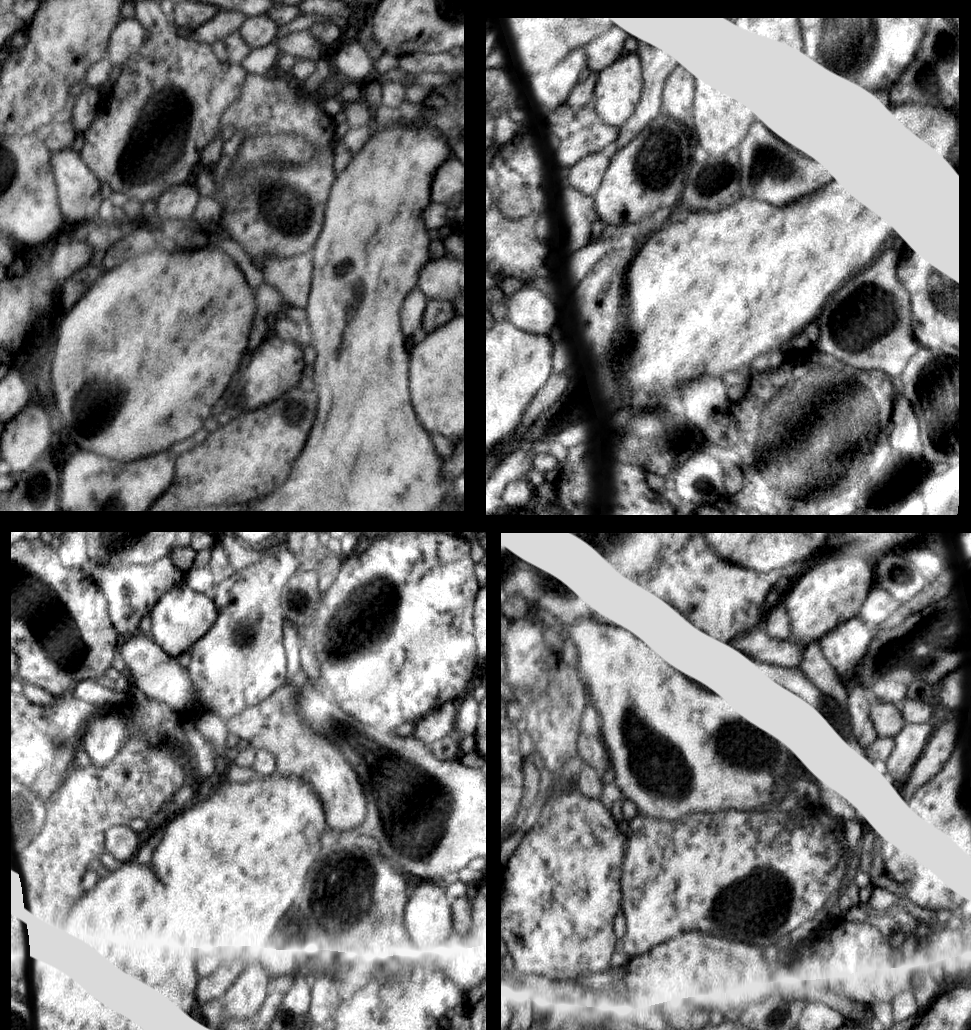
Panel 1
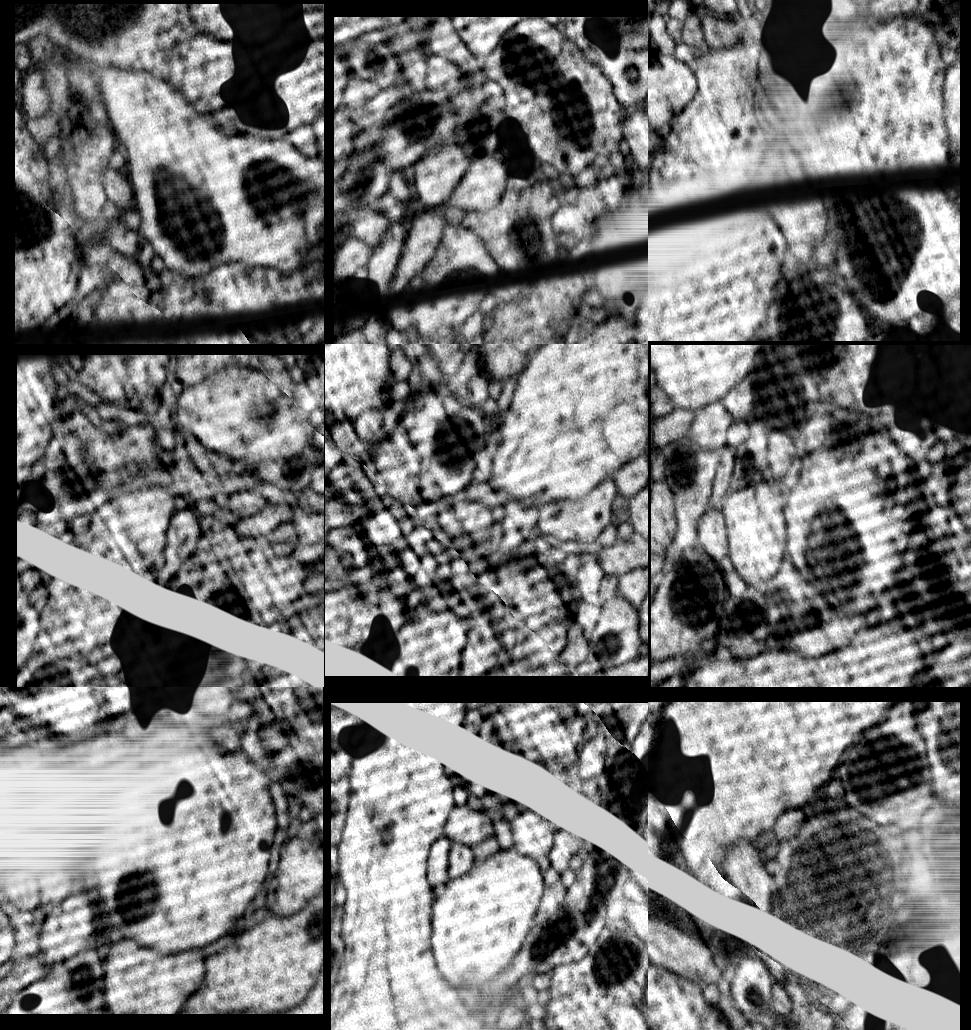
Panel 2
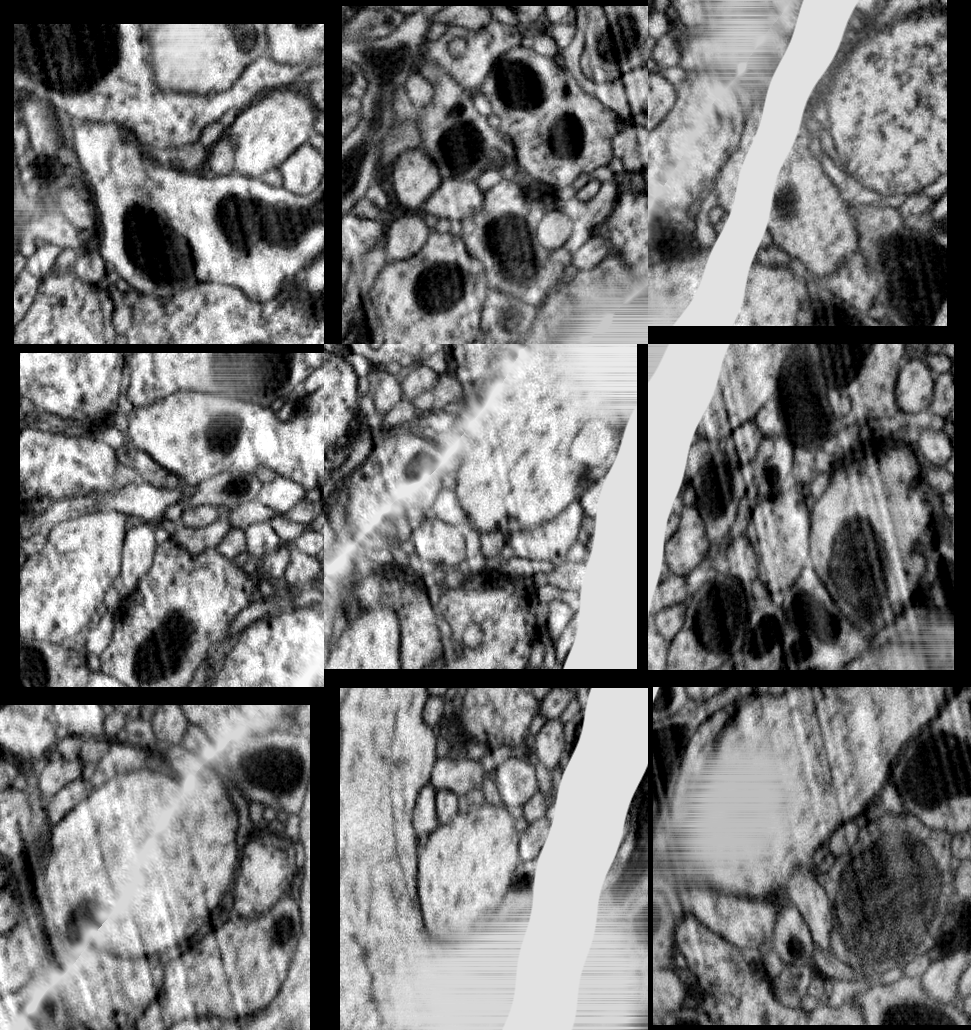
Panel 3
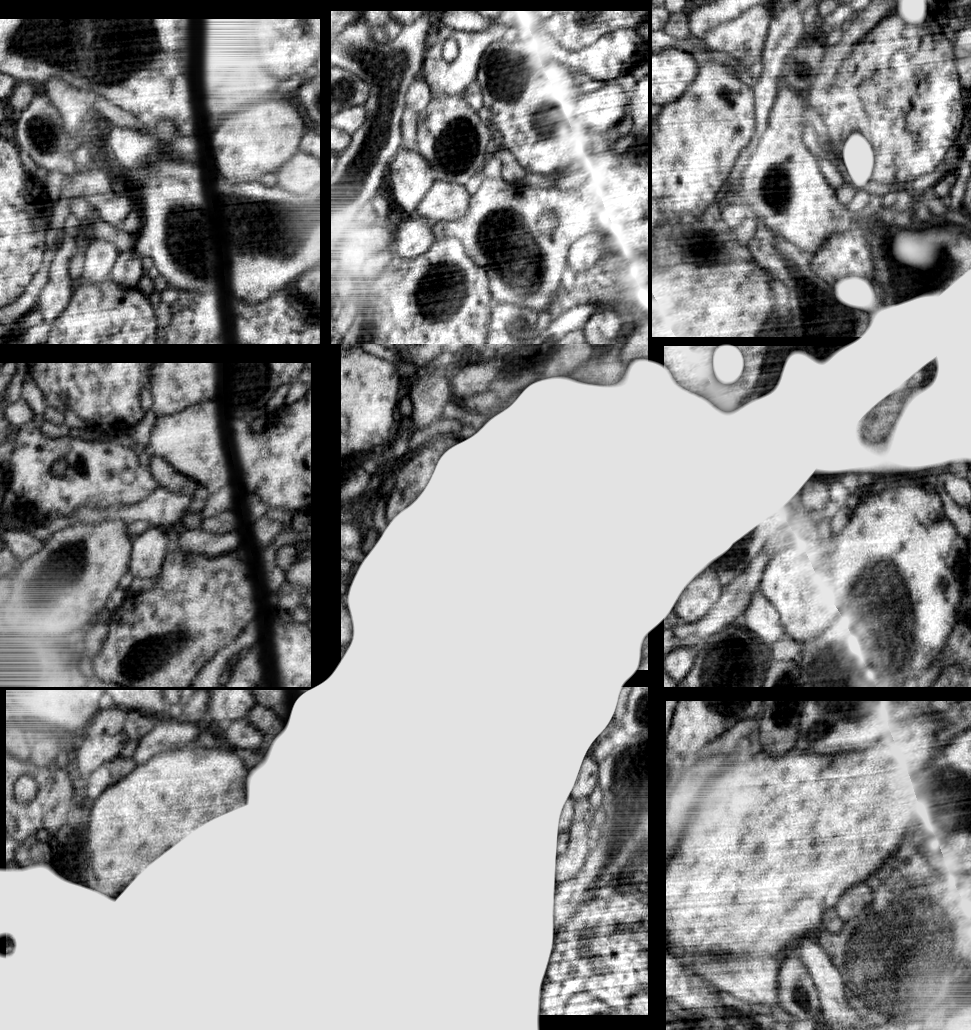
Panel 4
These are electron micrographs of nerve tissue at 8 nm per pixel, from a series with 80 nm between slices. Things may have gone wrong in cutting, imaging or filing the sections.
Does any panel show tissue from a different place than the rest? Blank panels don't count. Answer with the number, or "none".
none

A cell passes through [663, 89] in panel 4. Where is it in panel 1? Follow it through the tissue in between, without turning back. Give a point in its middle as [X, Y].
[182, 618]

